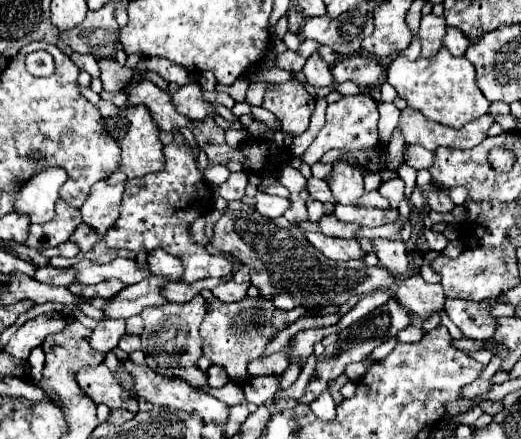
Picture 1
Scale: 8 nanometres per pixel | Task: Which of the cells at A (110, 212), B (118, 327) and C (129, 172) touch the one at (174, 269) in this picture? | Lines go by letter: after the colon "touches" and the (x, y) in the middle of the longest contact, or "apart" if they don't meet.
A: apart
B: apart
C: apart

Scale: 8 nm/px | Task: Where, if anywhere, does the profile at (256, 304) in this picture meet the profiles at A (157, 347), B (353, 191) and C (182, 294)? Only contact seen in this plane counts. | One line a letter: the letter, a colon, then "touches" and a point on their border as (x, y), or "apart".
A: touches (200, 335)
B: apart
C: touches (205, 288)

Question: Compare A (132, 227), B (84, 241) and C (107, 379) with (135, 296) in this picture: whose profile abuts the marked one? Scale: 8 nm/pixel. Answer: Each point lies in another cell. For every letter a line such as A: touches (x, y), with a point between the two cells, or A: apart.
A: apart
B: apart
C: apart

